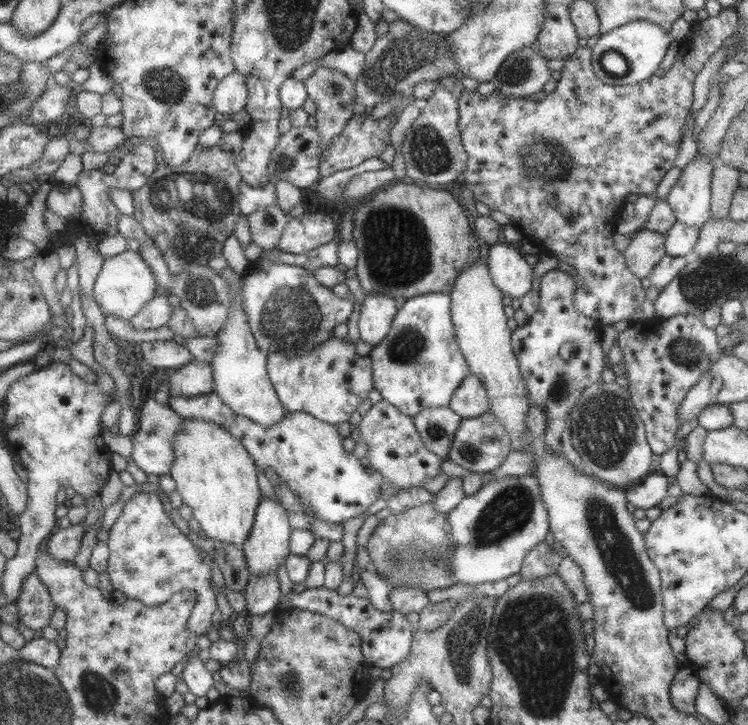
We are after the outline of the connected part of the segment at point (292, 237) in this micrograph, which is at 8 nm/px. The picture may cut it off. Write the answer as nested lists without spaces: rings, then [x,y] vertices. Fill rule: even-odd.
[[[305,211],[302,216],[290,219],[277,249],[293,254],[308,253],[338,240],[339,227],[337,220],[329,214]]]

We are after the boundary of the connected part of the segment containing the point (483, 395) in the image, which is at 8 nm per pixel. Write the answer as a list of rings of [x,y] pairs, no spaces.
[[[469,373],[452,395],[448,404],[451,410],[456,411],[462,419],[477,418],[490,412],[490,400],[482,382]]]

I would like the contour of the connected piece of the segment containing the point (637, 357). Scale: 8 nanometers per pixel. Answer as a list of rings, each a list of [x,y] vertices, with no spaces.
[[[677,314],[667,319],[653,317],[643,321],[629,322],[623,332],[619,332],[618,347],[623,353],[622,363],[628,380],[630,397],[637,414],[643,422],[646,442],[654,455],[659,455],[674,447],[675,433],[679,430],[678,410],[689,389],[709,371],[713,360],[729,349],[721,348],[713,328],[703,326],[700,316]]]

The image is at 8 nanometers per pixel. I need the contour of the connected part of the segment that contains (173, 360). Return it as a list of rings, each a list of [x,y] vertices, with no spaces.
[[[172,339],[162,342],[143,342],[142,358],[146,363],[157,369],[183,368],[191,362],[195,362],[195,357],[191,355],[189,348],[179,339]]]

